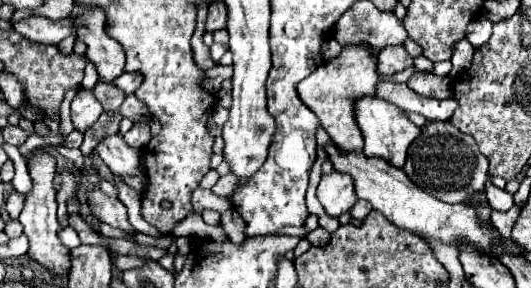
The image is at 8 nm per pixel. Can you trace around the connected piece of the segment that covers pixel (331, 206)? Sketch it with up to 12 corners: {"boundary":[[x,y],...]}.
{"boundary":[[322,174],[318,200],[330,216],[358,200],[352,178]]}

